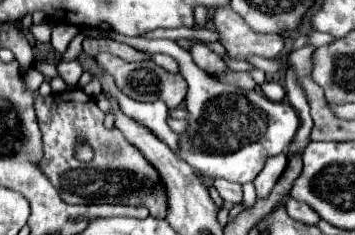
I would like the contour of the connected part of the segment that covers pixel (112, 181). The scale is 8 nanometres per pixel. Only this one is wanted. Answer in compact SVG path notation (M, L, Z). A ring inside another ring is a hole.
M72 89L48 97L36 95L34 111L38 115L44 149L44 159L42 163L38 163L40 171L50 179L50 183L58 189L60 197L66 203L142 205L150 211L152 217L164 219L166 193L162 191L158 173L150 167L150 163L146 163L146 159L142 159L142 153L122 137L118 129L108 131L104 127L104 111L100 111L100 107L90 95L86 95L82 89ZM78 135L84 135L94 149L94 159L90 163L74 159L74 145ZM72 177L90 177L90 179L72 179Z

